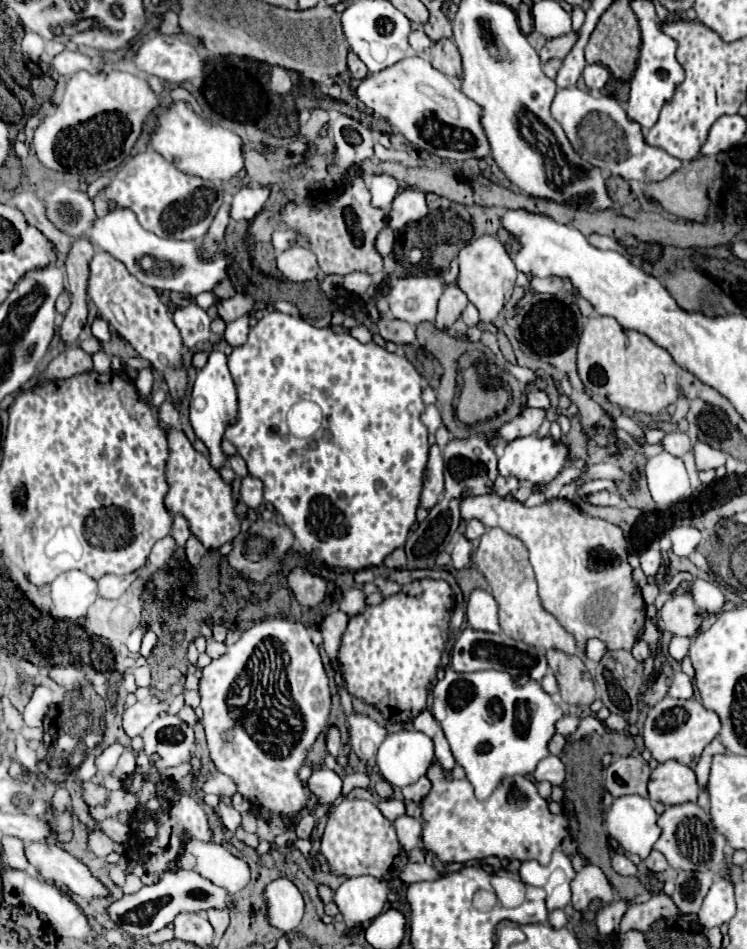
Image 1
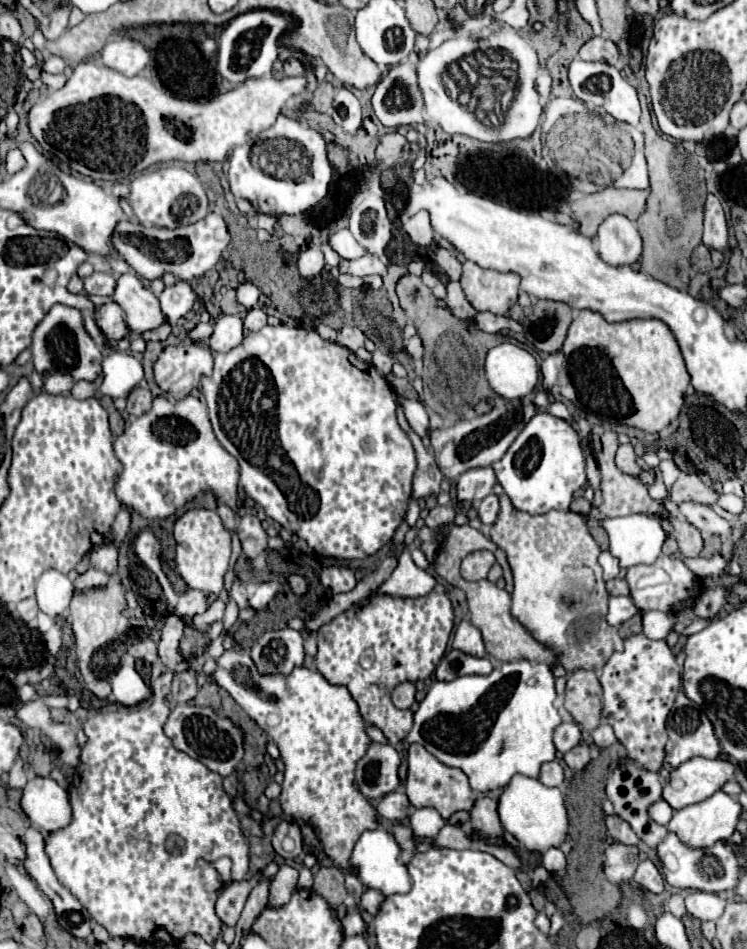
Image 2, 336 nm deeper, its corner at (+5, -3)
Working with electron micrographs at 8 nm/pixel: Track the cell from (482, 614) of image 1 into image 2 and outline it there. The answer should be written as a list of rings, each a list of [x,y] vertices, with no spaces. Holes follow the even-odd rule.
[[[463,620],[457,626],[455,638],[453,638],[453,648],[459,648],[461,652],[467,652],[469,656],[479,656],[479,658],[487,656],[483,640],[481,640],[481,632],[467,620]]]

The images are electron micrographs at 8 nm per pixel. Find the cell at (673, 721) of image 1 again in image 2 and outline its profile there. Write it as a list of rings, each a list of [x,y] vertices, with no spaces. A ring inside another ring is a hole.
[[[679,692],[677,694],[675,706],[669,712],[669,718],[667,718],[667,734],[669,734],[669,742],[667,742],[667,748],[665,748],[665,752],[667,752],[665,762],[671,764],[673,768],[677,768],[679,764],[687,762],[693,756],[719,758],[719,754],[721,754],[721,746],[719,746],[719,740],[717,740],[717,736],[713,732],[713,724],[709,722],[709,718],[705,716],[705,712],[695,702],[691,702],[685,696],[685,692]]]

